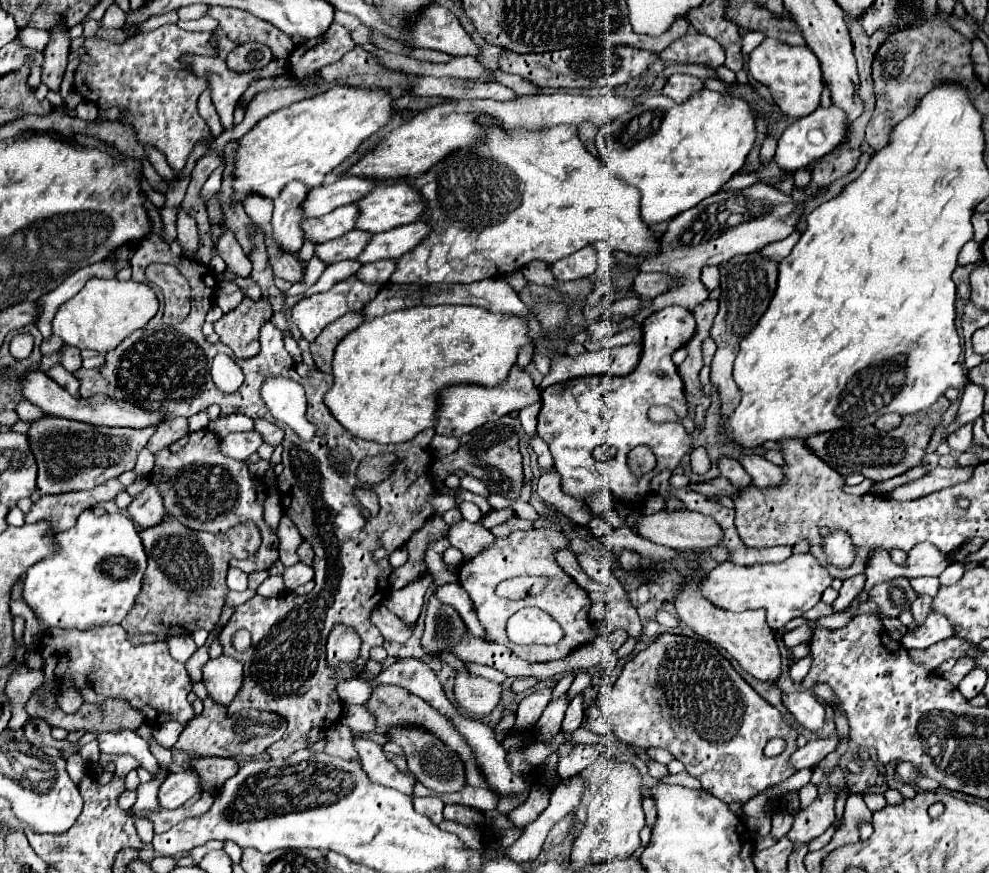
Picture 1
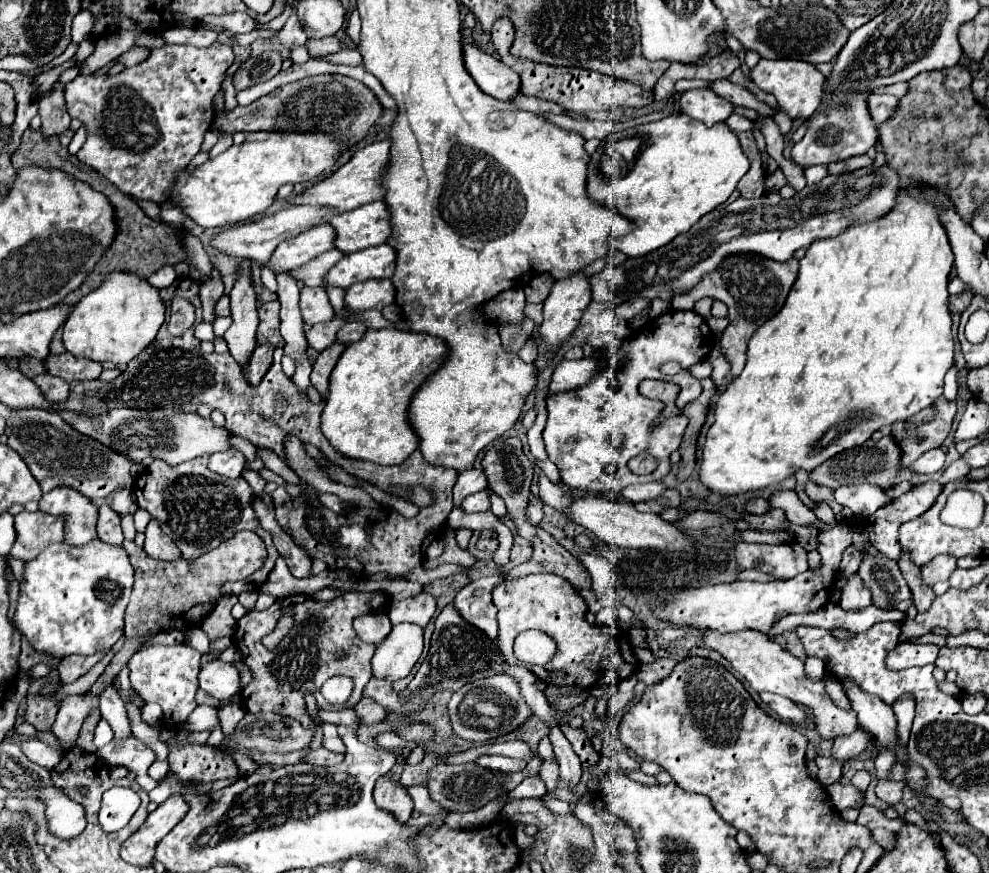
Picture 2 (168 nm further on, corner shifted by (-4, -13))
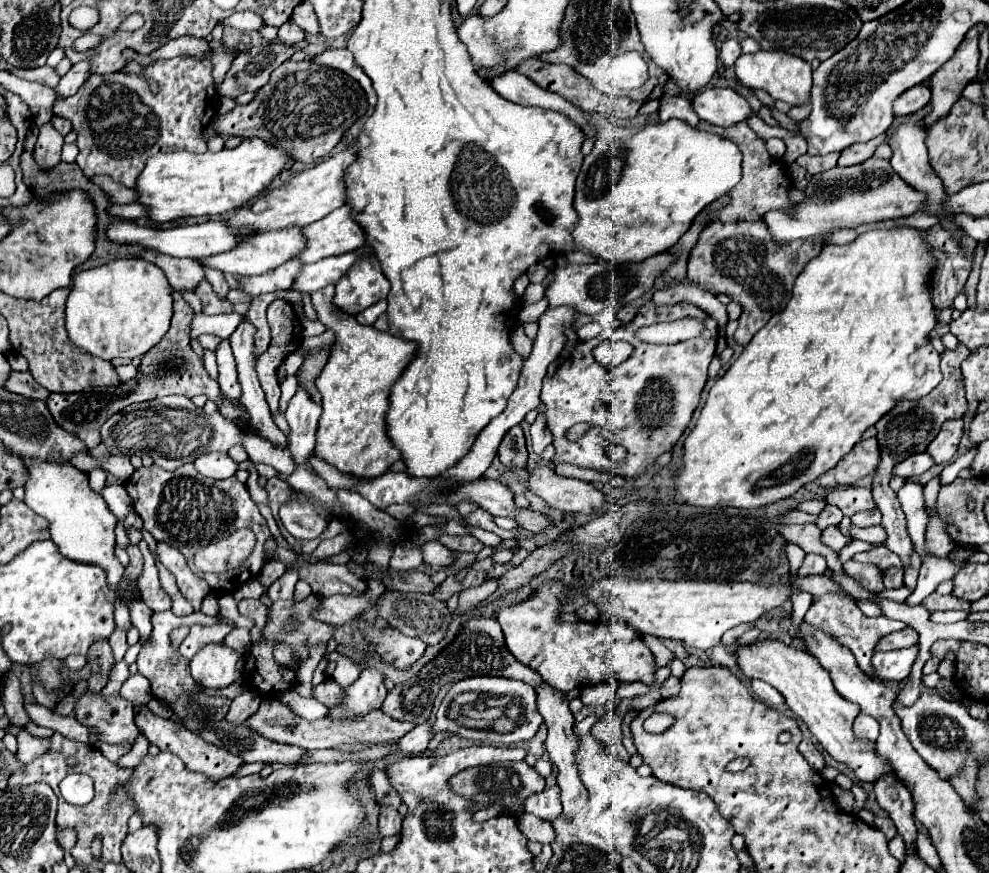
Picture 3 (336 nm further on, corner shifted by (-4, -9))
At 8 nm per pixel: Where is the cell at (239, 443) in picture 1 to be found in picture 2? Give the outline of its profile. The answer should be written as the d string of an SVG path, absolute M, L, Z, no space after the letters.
M226 450L226 452L216 452L210 456L210 470L216 474L222 474L226 478L238 478L246 466L246 458L242 452L236 450Z

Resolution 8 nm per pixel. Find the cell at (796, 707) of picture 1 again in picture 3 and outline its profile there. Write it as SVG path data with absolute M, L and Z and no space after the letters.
M752 680L752 690L768 706L782 706L784 704L784 698L778 694L778 690L762 680Z

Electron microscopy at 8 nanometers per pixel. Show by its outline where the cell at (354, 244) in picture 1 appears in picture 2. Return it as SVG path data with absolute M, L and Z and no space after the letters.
M330 250L326 254L320 254L318 258L310 260L306 266L300 266L298 270L292 270L296 280L302 280L306 286L324 286L324 278L328 270L338 264L346 254L340 250Z

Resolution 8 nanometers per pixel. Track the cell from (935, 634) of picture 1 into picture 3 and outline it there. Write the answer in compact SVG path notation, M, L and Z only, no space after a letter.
M918 646L894 650L894 652L874 652L872 656L874 676L882 678L882 682L900 682L910 674L916 656L918 656Z

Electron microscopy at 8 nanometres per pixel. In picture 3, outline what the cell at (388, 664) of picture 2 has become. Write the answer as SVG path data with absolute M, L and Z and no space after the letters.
M376 668L362 670L360 678L344 688L344 702L338 706L328 706L330 718L358 718L382 706L386 698L386 688L382 688L382 672Z

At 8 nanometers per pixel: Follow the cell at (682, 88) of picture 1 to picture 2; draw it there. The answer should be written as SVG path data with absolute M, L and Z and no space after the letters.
M704 88L704 90L686 90L680 96L678 106L680 106L682 114L688 114L690 118L700 120L706 126L712 126L716 122L724 122L734 110L734 106L728 100L716 96L708 88Z

